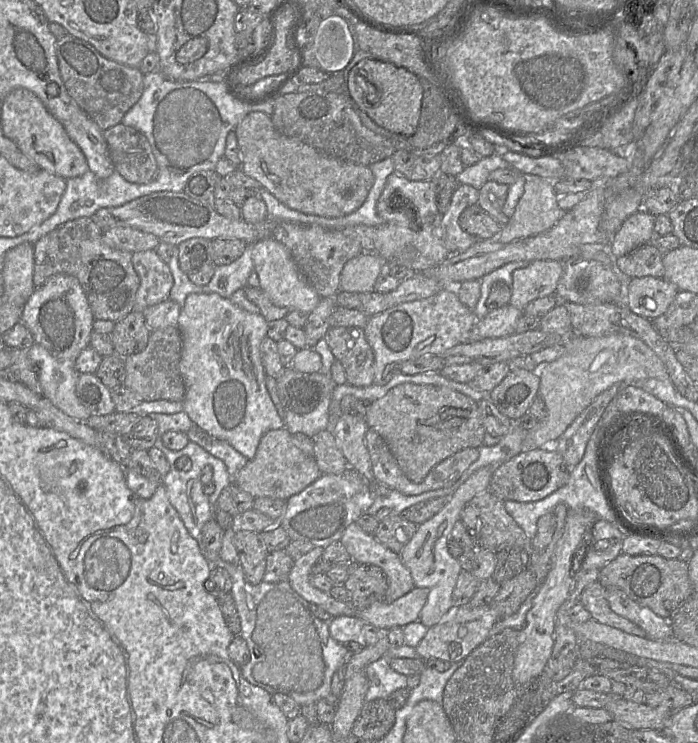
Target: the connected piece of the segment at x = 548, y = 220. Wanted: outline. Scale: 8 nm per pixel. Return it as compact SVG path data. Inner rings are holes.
M527 176L514 214L501 228L497 238L513 242L551 229L563 214L557 204L558 198L553 182Z

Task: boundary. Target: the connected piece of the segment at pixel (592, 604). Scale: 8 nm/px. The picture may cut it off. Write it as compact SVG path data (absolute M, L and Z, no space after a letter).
M598 581L583 590L580 603L591 614L591 619L631 635L647 637L638 625L611 610L607 600L607 591Z

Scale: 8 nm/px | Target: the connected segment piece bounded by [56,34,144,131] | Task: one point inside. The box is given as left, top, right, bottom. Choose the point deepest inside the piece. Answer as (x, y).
(105, 90)

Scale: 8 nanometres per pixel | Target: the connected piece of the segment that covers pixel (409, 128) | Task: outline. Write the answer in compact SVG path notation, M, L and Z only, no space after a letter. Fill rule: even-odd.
M363 59L349 72L348 88L358 107L377 125L391 132L410 134L416 130L420 119L423 94L421 78L423 77L388 62Z

